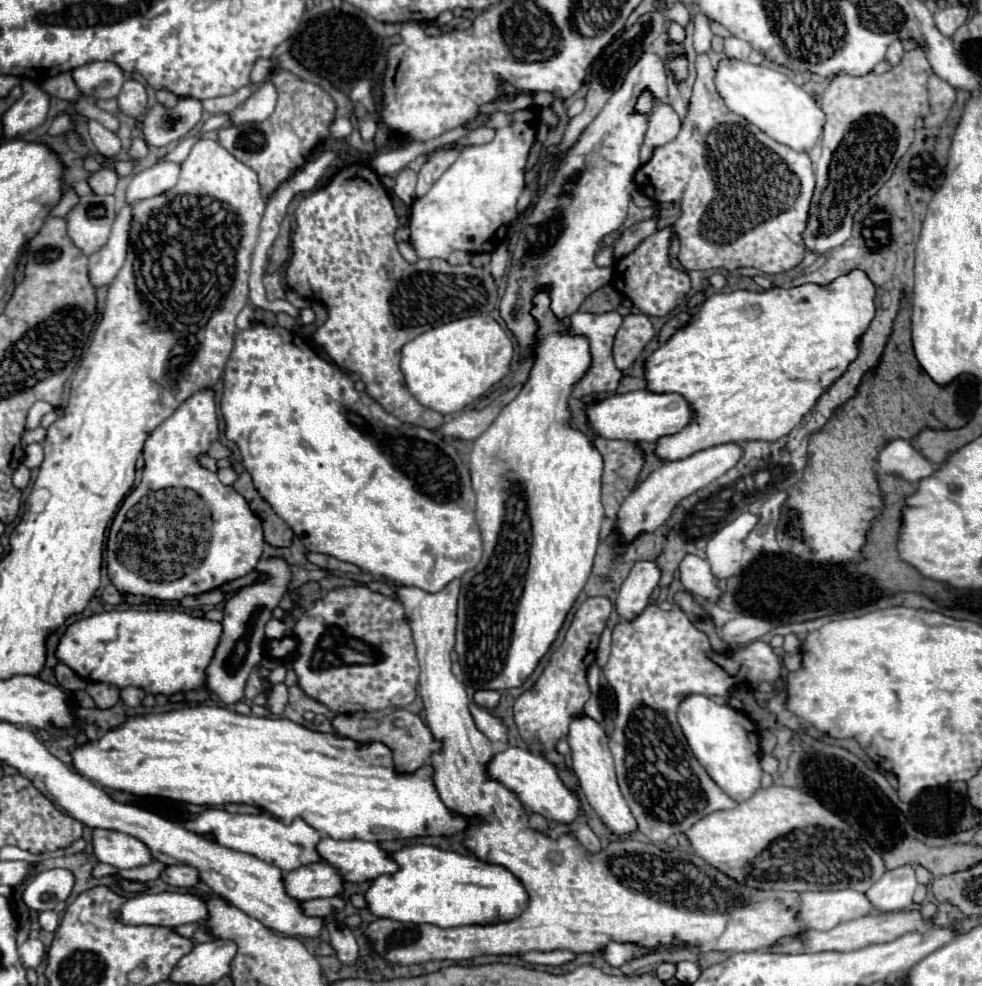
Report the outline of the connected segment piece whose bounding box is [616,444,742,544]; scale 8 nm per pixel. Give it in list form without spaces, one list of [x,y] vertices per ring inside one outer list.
[[[722,444],[714,446],[702,452],[696,452],[688,458],[674,460],[674,462],[664,462],[658,470],[654,470],[620,506],[618,518],[616,518],[616,528],[622,532],[622,540],[630,544],[638,532],[654,532],[654,528],[662,526],[668,518],[670,512],[686,498],[698,492],[700,488],[708,486],[722,474],[726,474],[742,456],[742,448],[738,444]]]

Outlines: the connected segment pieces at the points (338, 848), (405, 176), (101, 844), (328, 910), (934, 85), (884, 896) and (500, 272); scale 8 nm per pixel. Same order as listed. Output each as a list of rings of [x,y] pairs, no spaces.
[[[326,836],[318,844],[318,852],[346,882],[368,882],[374,880],[374,876],[384,876],[398,868],[398,864],[394,864],[394,860],[386,856],[386,850],[376,842],[334,840]]]
[[[404,168],[398,176],[396,176],[396,186],[394,186],[394,194],[406,204],[406,206],[412,206],[414,202],[414,188],[416,188],[416,178],[418,174],[410,168]]]
[[[94,830],[92,846],[100,862],[112,864],[116,868],[140,868],[154,862],[154,858],[150,856],[150,848],[146,848],[142,840],[126,836],[122,832]]]
[[[334,896],[334,898],[324,898],[324,900],[306,900],[302,904],[304,912],[310,914],[310,916],[328,916],[328,914],[334,914],[338,910],[342,910],[346,906],[346,900],[342,900],[340,896]]]
[[[934,74],[928,80],[928,92],[930,92],[932,116],[924,118],[924,126],[934,128],[934,126],[940,126],[948,118],[950,108],[956,102],[956,92],[950,84],[946,84],[942,78],[938,78]]]
[[[902,868],[886,870],[884,876],[866,892],[866,896],[878,910],[902,910]]]
[[[502,244],[492,252],[492,262],[490,262],[488,270],[496,280],[500,280],[504,276],[506,264],[508,264],[508,248],[506,248],[506,244]]]

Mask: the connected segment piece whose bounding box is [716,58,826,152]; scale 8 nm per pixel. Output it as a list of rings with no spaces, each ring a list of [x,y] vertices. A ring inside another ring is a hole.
[[[724,58],[716,70],[716,86],[726,106],[750,120],[770,138],[796,152],[810,152],[822,138],[822,128],[826,124],[826,114],[818,102],[798,84],[794,84],[786,74],[770,70],[766,66],[754,66],[750,62]]]

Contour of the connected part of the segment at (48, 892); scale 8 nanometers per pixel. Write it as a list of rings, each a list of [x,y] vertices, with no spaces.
[[[54,868],[40,872],[24,890],[22,900],[28,908],[36,912],[52,910],[58,902],[68,900],[72,888],[74,888],[74,874],[66,868]]]

